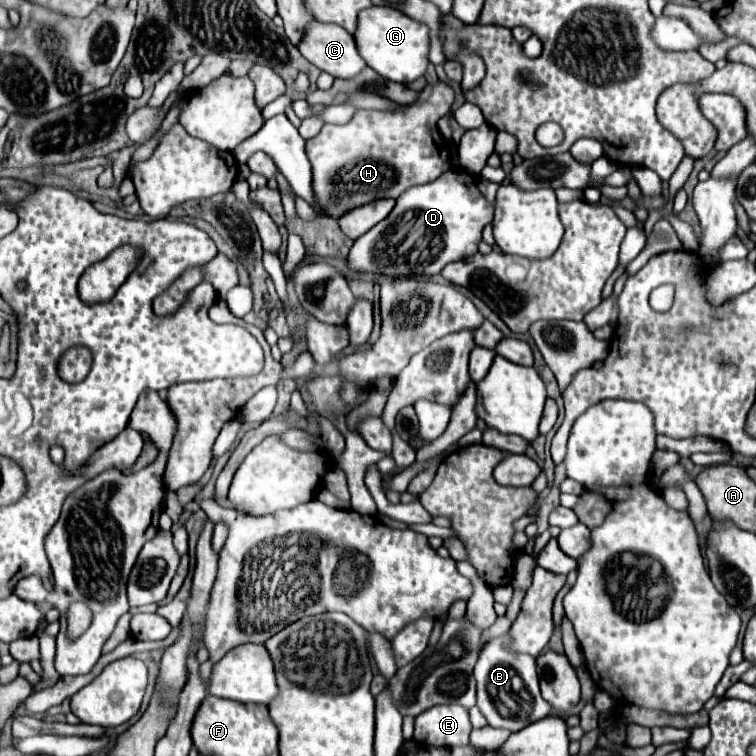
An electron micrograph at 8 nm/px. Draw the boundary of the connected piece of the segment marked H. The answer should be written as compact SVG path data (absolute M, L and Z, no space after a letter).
M445 83L427 85L419 99L397 111L359 111L345 125L325 123L321 133L307 141L307 157L313 167L313 195L317 207L339 219L351 209L379 201L397 199L415 185L435 181L451 169L449 153L441 157L437 121L449 113L453 89Z

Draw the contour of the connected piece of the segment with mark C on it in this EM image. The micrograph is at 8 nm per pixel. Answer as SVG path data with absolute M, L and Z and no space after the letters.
M317 21L317 25L309 25L309 33L305 35L305 41L301 41L299 51L315 67L319 67L321 71L325 71L333 77L339 77L339 79L353 79L367 67L367 63L361 59L359 51L357 51L355 37L349 35L339 25L321 25L319 21Z

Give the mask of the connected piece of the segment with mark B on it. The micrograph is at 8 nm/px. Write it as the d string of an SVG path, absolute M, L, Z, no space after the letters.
M499 635L485 643L479 661L475 665L477 679L477 707L485 715L491 727L503 727L509 731L519 731L533 721L549 715L549 703L543 701L539 693L537 663L535 657L527 653L517 653L509 649L511 635Z

